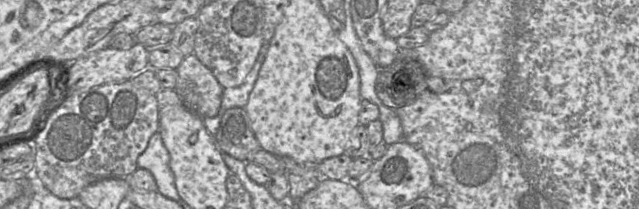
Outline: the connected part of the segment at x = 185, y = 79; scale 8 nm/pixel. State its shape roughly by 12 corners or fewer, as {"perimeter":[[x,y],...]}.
{"perimeter":[[193,53],[175,90],[202,118],[216,116],[224,88]]}

